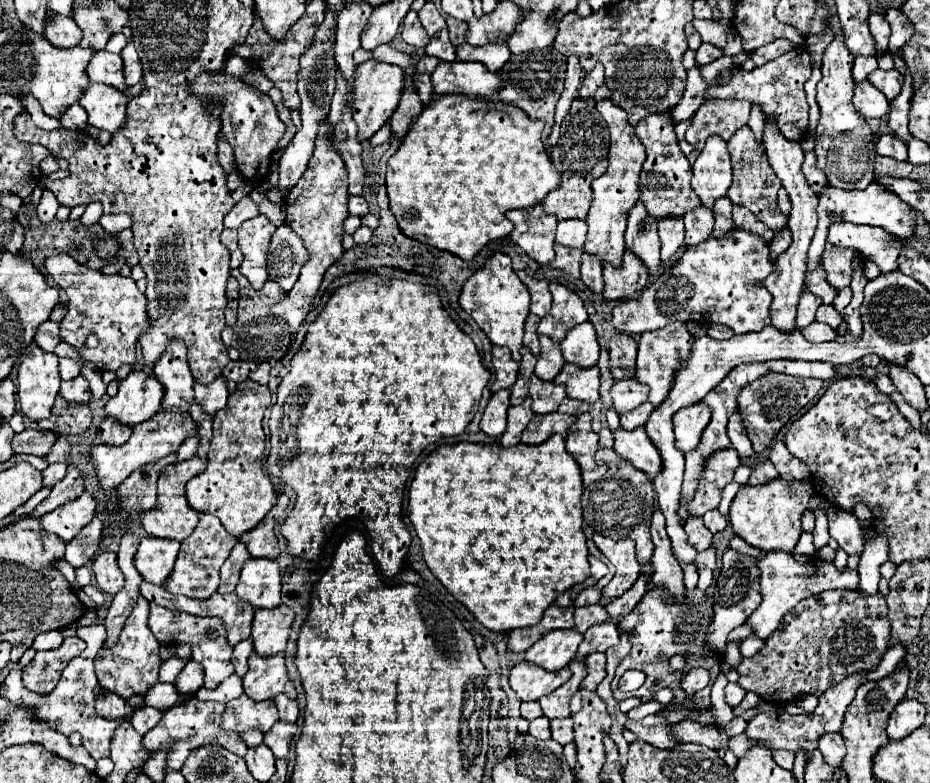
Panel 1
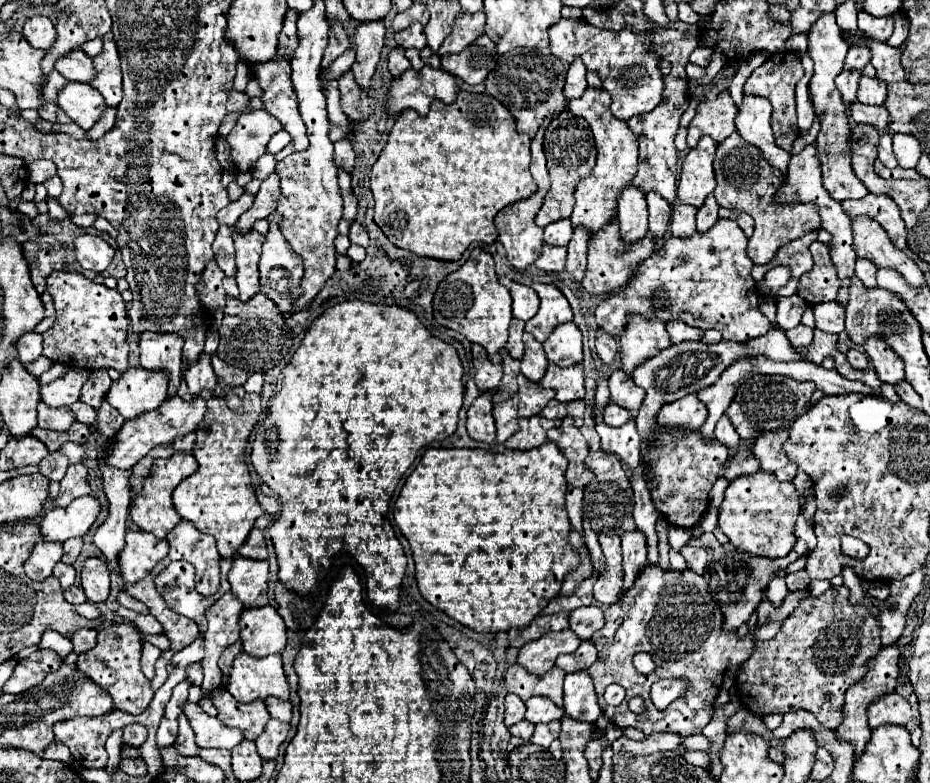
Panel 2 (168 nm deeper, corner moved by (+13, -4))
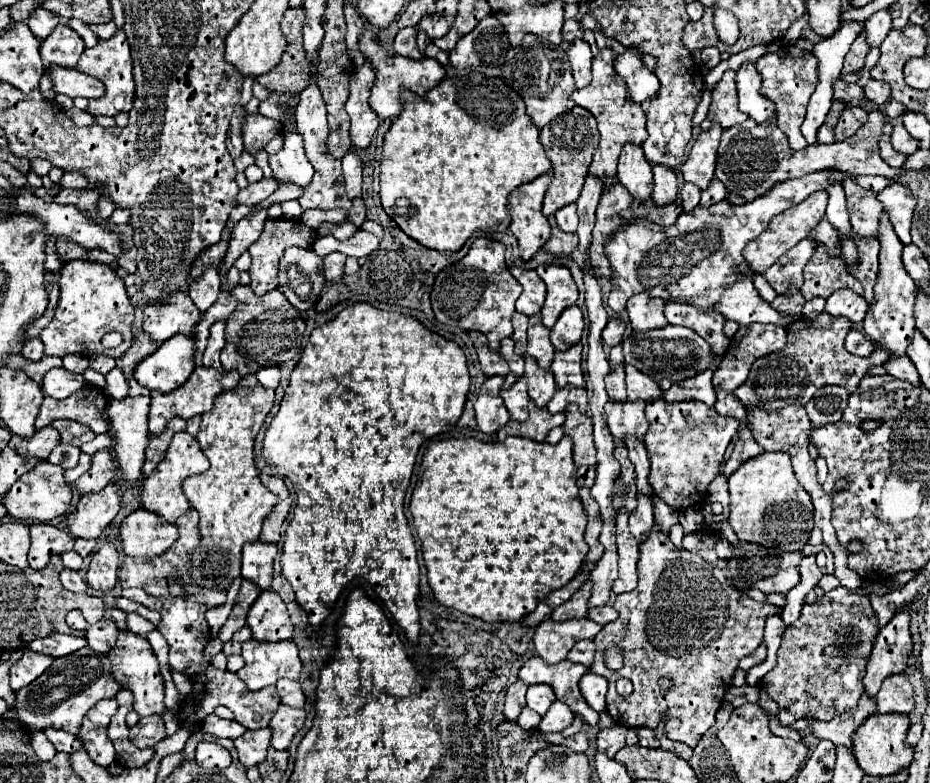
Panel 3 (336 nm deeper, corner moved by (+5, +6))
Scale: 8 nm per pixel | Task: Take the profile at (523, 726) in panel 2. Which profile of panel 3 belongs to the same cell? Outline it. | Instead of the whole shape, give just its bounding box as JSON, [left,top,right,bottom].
[516,709,540,729]

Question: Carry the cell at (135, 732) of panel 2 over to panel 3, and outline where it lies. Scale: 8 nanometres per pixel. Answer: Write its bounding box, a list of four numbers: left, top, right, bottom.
[130,715,166,747]

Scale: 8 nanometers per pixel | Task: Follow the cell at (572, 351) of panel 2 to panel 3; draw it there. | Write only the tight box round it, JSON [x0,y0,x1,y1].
[550,305,584,351]

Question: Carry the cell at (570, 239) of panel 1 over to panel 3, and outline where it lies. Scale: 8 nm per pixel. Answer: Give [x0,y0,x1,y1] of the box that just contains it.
[556,203,578,233]

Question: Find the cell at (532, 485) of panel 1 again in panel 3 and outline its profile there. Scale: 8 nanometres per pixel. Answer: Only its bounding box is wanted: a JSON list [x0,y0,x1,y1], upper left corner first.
[410,435,588,623]

